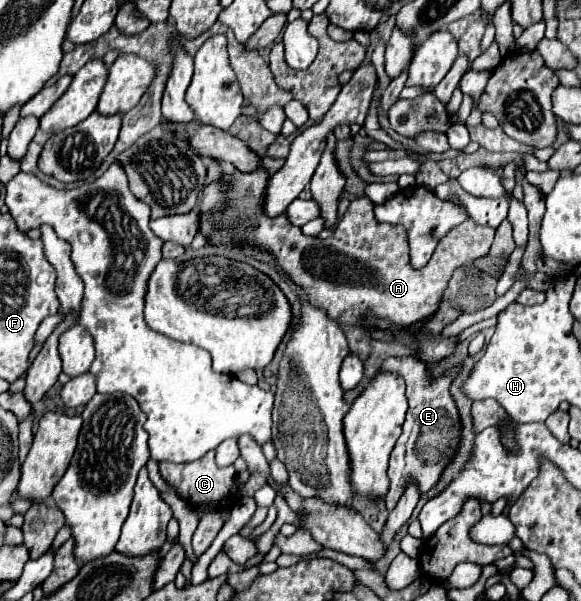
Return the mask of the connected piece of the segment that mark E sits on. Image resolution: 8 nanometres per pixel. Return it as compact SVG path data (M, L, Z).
M390 357L382 363L380 371L402 375L402 379L406 381L406 397L408 397L404 431L390 455L390 467L388 467L390 489L388 495L384 497L386 509L394 509L410 477L414 477L418 481L420 491L426 493L430 487L436 485L442 469L450 463L450 459L456 453L458 437L460 437L460 419L458 419L456 403L448 391L456 371L448 371L440 379L430 379L426 377L426 367L418 363L418 359L414 357Z

